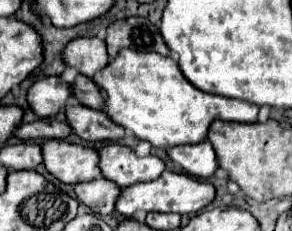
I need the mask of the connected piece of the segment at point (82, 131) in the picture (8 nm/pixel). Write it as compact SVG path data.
M70 103L66 107L66 119L74 133L90 143L108 143L124 137L124 129L100 109L88 109L80 103Z

